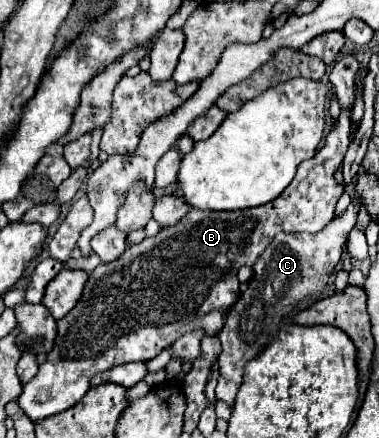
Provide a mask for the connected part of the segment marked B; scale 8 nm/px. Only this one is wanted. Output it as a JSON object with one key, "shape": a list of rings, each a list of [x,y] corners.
{"shape":[[[342,110],[338,124],[326,136],[324,146],[316,152],[314,158],[298,166],[296,178],[292,184],[274,200],[258,208],[238,210],[238,212],[212,212],[212,210],[190,210],[178,224],[162,228],[156,236],[144,238],[140,244],[128,246],[122,258],[114,262],[100,264],[90,272],[84,294],[70,314],[60,318],[58,332],[54,338],[54,348],[46,356],[46,362],[40,364],[38,374],[24,386],[18,404],[32,422],[60,414],[82,400],[90,388],[92,376],[98,372],[110,370],[112,366],[152,360],[160,350],[170,348],[176,338],[192,330],[204,330],[210,336],[216,336],[224,326],[224,312],[238,300],[238,268],[252,266],[260,258],[262,250],[272,242],[276,232],[320,232],[332,218],[338,198],[344,192],[344,186],[334,180],[334,172],[340,168],[346,148],[350,144],[350,118],[348,110]]]}

